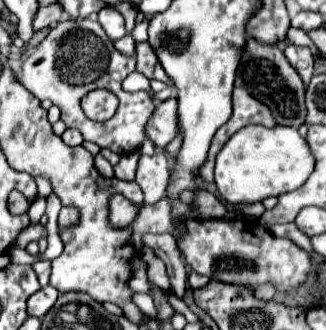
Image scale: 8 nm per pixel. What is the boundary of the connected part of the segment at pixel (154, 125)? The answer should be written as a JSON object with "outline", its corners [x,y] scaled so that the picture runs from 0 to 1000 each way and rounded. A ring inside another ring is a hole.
{"outline":[[[521,294],[497,306],[479,336],[466,342],[454,379],[448,379],[448,409],[454,421],[472,427],[485,452],[503,452],[546,403],[540,385],[540,300]]]}

